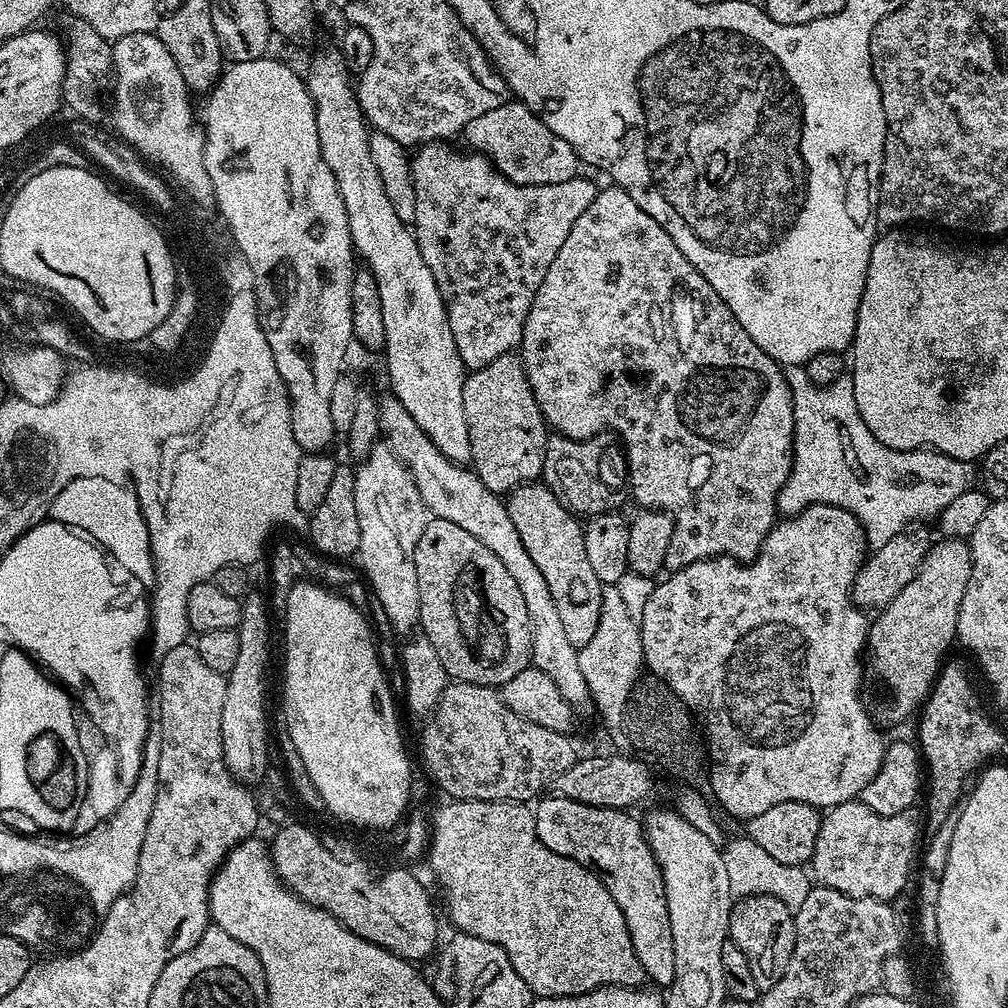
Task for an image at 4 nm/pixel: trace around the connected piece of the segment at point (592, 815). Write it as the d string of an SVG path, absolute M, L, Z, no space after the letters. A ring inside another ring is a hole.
M548 795L534 808L538 838L554 850L554 854L562 854L589 868L604 883L606 890L610 890L610 898L618 902L618 910L622 910L622 918L626 918L626 930L630 930L630 942L638 962L642 962L645 977L666 990L674 978L670 914L666 910L662 870L650 850L641 821L635 820L632 817L635 815L628 810L586 806L565 796Z

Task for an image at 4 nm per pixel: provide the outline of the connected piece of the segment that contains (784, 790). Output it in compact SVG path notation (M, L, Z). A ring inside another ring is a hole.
M814 503L805 512L777 522L753 560L741 562L728 556L715 556L665 575L665 580L645 598L644 609L638 612L647 671L666 682L666 686L670 686L670 690L674 690L674 694L678 694L678 698L682 698L684 705L692 711L706 737L706 756L710 761L707 765L708 780L712 783L712 792L717 802L730 815L737 816L740 822L770 810L770 806L778 806L778 802L806 802L815 808L827 810L847 800L857 799L870 778L878 774L878 766L882 766L886 740L880 737L881 729L862 699L862 657L866 652L870 620L852 601L852 584L865 559L864 527L858 518L854 518L850 510Z

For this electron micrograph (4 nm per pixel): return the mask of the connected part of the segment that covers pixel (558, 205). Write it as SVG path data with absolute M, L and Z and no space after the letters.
M427 142L419 145L411 153L412 181L416 199L414 235L418 250L422 254L422 262L426 262L426 266L430 266L430 274L434 274L434 282L442 294L450 330L454 334L454 346L458 346L458 354L462 358L465 369L475 370L482 366L490 366L490 362L494 362L494 358L507 356L513 350L519 349L526 314L530 314L534 294L538 294L538 286L542 286L542 278L546 278L546 270L550 266L550 262L554 262L554 254L558 254L558 250L562 250L562 242L566 242L566 234L570 234L574 222L578 218L582 218L586 206L590 206L590 202L594 202L598 188L597 185L592 185L584 174L577 174L574 178L561 184L515 184L503 176L487 156L481 156L475 150L451 152L447 146L448 144L444 142Z

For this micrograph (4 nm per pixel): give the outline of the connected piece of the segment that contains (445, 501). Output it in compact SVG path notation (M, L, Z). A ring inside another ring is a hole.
M394 398L379 401L379 431L383 439L388 439L387 447L392 455L397 456L408 467L414 478L414 486L422 496L422 502L428 507L435 519L454 522L454 526L462 526L469 534L474 534L478 542L482 542L502 561L502 566L510 570L514 582L518 582L518 590L522 590L522 598L526 601L526 614L530 614L530 638L532 639L531 667L542 670L553 680L554 686L573 706L588 704L590 693L582 669L578 666L578 650L566 638L566 629L562 626L558 606L554 606L554 598L550 595L550 586L546 586L546 578L542 578L542 570L534 566L534 558L526 554L526 546L522 546L522 538L518 538L518 530L508 513L508 505L497 493L483 484L475 471L463 463L443 456L426 438L426 434L410 418L410 414Z

